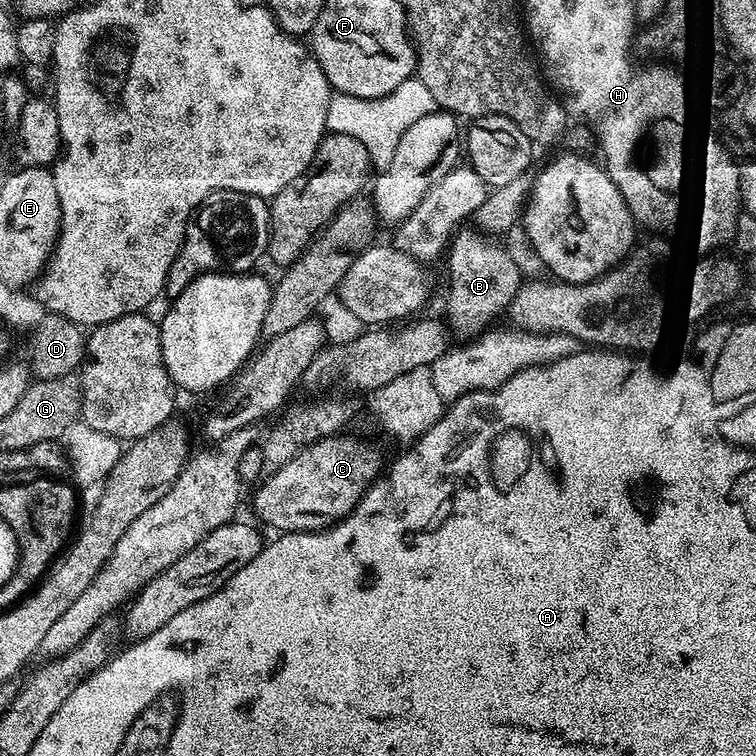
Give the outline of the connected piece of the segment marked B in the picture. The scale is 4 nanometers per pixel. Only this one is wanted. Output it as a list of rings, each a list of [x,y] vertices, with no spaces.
[[[461,227],[452,236],[446,249],[448,258],[448,316],[453,329],[461,328],[468,334],[480,334],[492,318],[507,309],[524,282],[523,273],[508,254],[503,241],[493,233],[484,233],[479,227]]]

